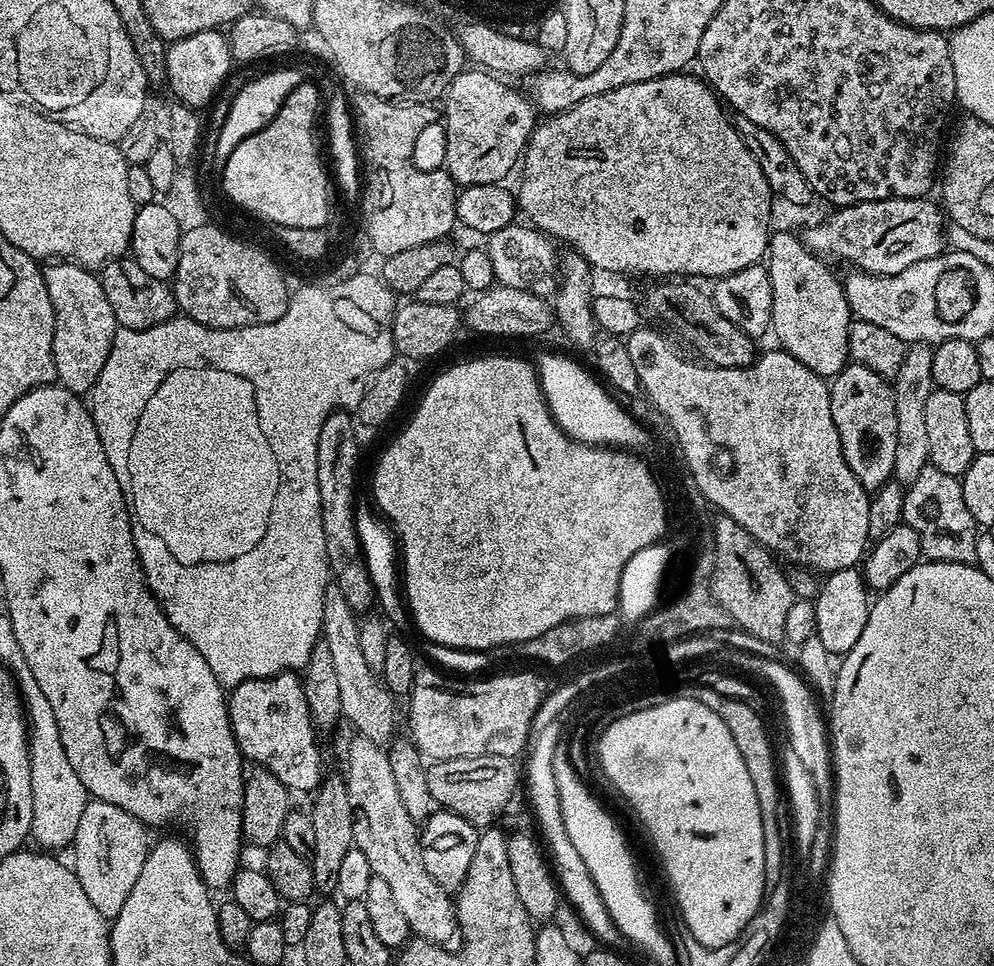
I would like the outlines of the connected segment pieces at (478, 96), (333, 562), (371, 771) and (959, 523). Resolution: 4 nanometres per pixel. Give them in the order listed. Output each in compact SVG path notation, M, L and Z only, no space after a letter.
M462 70L448 87L443 101L442 124L444 120L443 167L457 185L498 184L507 181L512 167L521 163L525 148L532 139L532 129L538 123L538 112L531 99L523 91L515 92L508 83L484 70Z
M344 410L332 412L326 418L322 434L318 434L318 494L322 534L326 534L326 558L334 586L342 590L342 598L346 598L353 612L364 614L371 604L373 607L377 603L377 599L356 529L356 467L360 464L360 448L356 445L355 427L353 417Z
M353 735L348 744L346 754L346 774L344 781L350 806L354 810L353 816L353 845L355 849L366 855L367 862L373 875L385 879L393 893L394 902L405 915L409 931L421 940L432 943L446 944L458 930L455 903L447 889L441 887L430 874L421 861L419 851L419 827L417 821L410 818L406 806L399 797L398 786L395 785L394 774L391 773L390 762L387 751L374 742L370 742L365 736Z
M929 466L922 470L922 474L911 477L907 485L902 520L912 527L914 534L918 534L920 555L925 561L976 563L978 525L970 510L966 510L966 498L960 482L961 477L942 474L942 470Z

